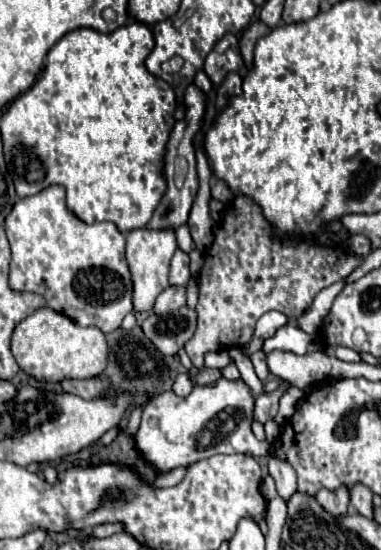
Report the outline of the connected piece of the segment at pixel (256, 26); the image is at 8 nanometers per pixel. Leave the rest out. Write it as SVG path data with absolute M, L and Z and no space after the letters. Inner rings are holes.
M255 19L241 35L241 41L239 41L239 47L241 47L241 55L243 55L243 61L245 65L251 69L253 67L253 47L255 43L265 37L267 33L271 31L269 25L265 25L261 19Z

